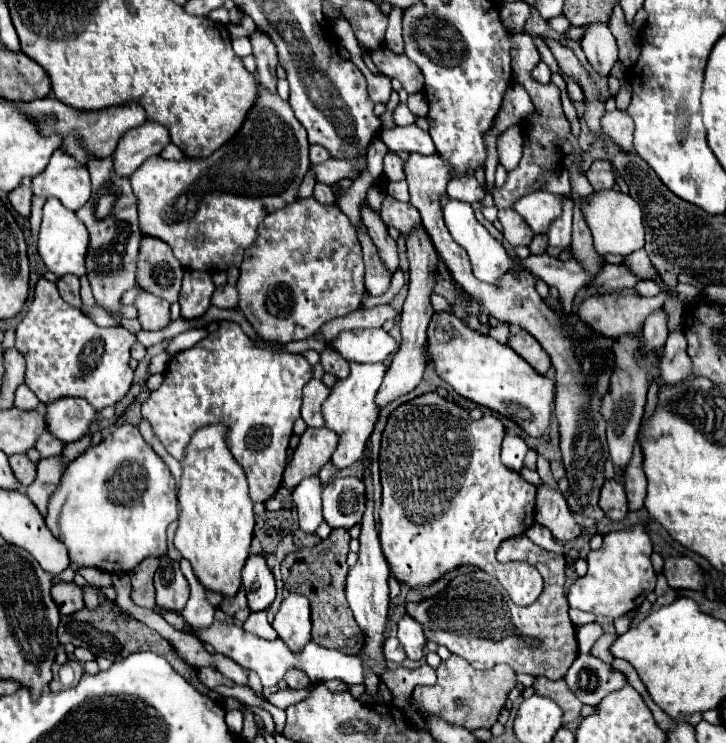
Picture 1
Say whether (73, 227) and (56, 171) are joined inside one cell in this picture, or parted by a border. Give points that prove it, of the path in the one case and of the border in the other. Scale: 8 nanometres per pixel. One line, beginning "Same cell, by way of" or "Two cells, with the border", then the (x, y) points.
Two cells, with the border (46, 199), (52, 197), (58, 198), (61, 201), (61, 204), (65, 206), (65, 208), (68, 208), (69, 210), (72, 210), (74, 213), (76, 213)

